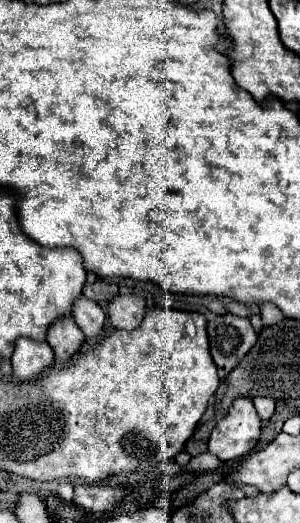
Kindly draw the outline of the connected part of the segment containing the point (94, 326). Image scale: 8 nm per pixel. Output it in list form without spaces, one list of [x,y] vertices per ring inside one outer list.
[[[85,296],[73,304],[73,318],[83,330],[85,338],[97,338],[105,324],[105,312]]]

